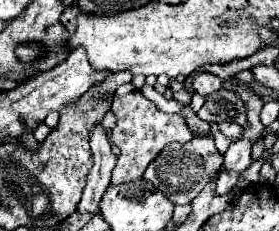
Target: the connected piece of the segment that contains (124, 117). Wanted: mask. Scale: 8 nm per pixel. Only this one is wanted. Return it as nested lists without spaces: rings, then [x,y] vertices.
[[[132,91],[122,97],[114,97],[110,111],[116,115],[116,125],[110,131],[110,141],[120,147],[120,157],[116,161],[116,167],[112,171],[112,183],[126,183],[134,179],[142,179],[142,173],[146,171],[148,163],[172,141],[186,143],[194,137],[194,133],[188,129],[186,121],[180,115],[168,115],[162,113],[152,101],[148,101],[140,91]]]

